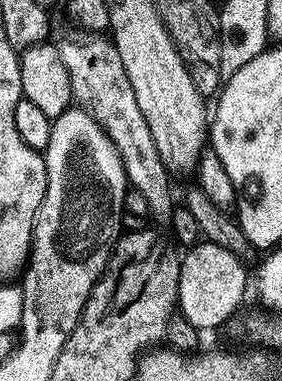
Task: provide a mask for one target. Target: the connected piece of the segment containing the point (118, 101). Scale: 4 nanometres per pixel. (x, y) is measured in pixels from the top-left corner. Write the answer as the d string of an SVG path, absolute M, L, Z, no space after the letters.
M87 37L84 43L67 43L59 47L62 60L65 61L66 71L70 75L72 96L86 108L93 117L102 124L105 132L112 139L124 161L128 184L141 193L148 202L153 223L168 226L171 222L172 209L175 200L171 193L171 174L161 161L157 145L153 142L153 135L141 109L137 106L137 99L129 85L128 74L121 62L121 55L117 53L114 42L110 38Z

